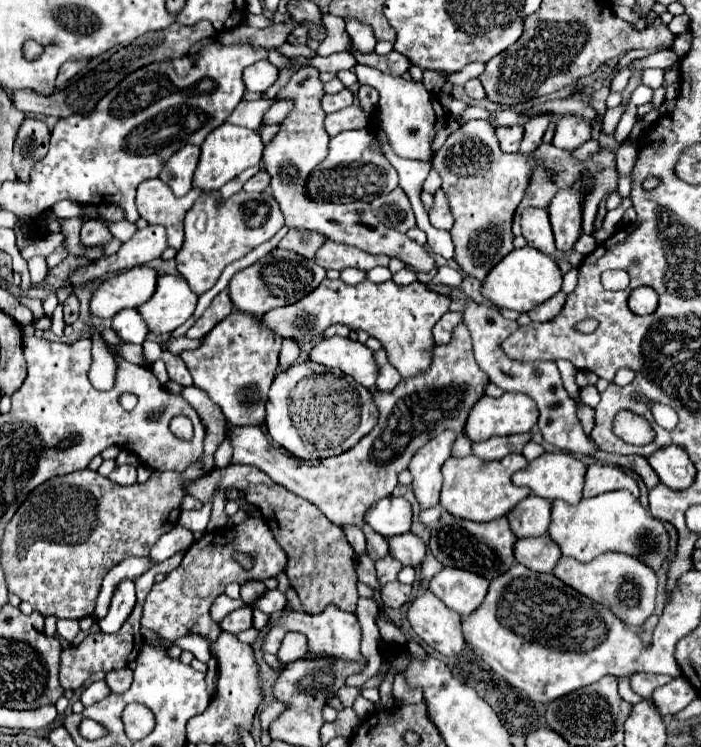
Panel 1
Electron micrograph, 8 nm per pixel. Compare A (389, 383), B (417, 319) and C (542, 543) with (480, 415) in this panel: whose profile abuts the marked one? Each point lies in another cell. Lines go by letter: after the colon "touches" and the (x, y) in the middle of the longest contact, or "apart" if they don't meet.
A: apart
B: apart
C: apart

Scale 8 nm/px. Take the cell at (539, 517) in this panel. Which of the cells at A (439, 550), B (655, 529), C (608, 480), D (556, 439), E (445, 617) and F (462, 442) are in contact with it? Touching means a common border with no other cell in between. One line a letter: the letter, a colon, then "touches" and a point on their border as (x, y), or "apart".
A: touches (511, 528)
B: touches (550, 517)
C: apart
D: apart
E: apart
F: apart

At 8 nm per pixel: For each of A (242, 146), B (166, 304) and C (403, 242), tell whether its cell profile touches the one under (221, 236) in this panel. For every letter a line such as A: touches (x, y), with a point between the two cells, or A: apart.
A: touches (210, 191)
B: touches (189, 285)
C: touches (277, 206)

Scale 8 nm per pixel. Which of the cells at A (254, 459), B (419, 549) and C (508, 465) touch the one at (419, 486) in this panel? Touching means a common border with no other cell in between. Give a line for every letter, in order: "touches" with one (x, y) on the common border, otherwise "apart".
A: touches (429, 440)
B: apart
C: touches (442, 477)

